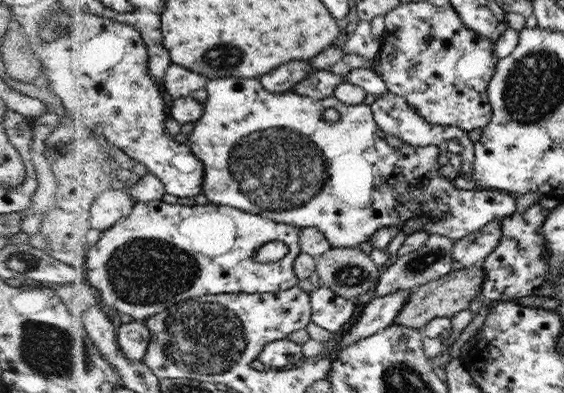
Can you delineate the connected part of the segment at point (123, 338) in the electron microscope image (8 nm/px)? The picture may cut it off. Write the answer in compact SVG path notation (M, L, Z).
M134 321L133 323L119 325L120 349L132 360L145 361L149 352L153 332L145 322Z

